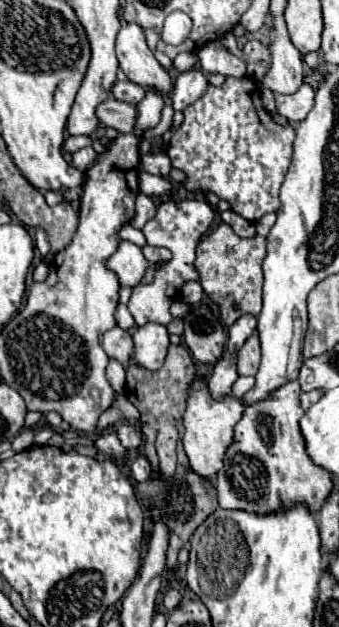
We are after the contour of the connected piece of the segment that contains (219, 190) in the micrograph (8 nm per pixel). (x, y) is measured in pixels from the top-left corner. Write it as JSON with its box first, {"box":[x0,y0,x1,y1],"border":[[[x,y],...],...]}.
{"box":[168,77,294,223],"border":[[[226,77],[224,85],[208,85],[204,95],[184,109],[184,123],[170,139],[168,157],[173,168],[185,173],[186,181],[182,186],[188,191],[216,193],[230,203],[236,215],[256,223],[266,213],[276,213],[280,209],[278,191],[288,171],[288,163],[292,161],[294,137],[294,129],[278,125],[262,107],[260,87],[252,77]]]}

